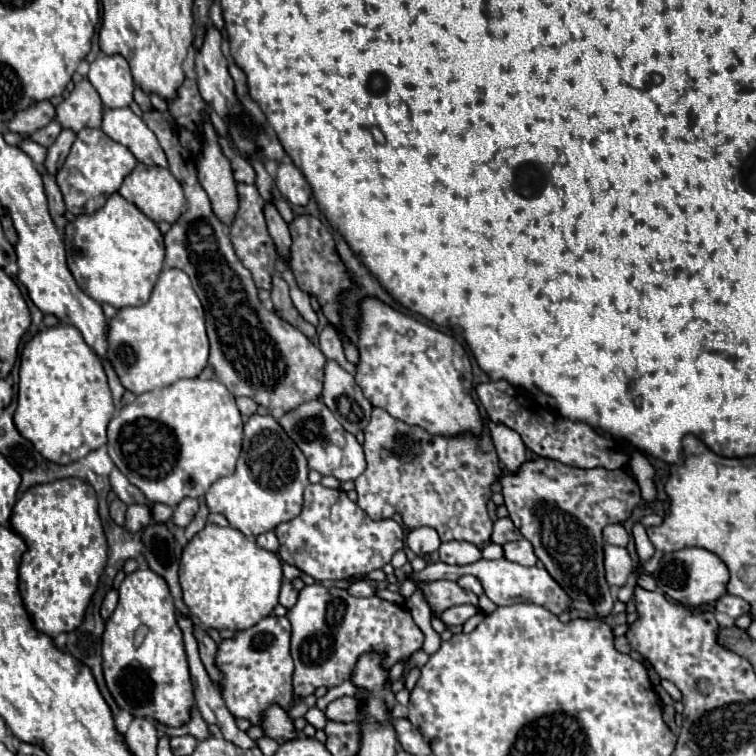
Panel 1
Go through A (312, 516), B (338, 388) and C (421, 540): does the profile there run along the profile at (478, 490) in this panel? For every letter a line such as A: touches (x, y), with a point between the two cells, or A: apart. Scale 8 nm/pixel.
A: touches (369, 516)
B: touches (369, 419)
C: touches (427, 526)

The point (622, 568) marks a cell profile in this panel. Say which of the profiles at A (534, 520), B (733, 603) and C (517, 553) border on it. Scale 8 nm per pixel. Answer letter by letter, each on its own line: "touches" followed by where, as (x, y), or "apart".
A: touches (604, 567)
B: apart
C: apart

